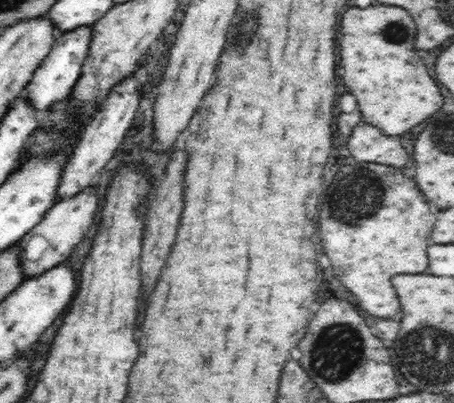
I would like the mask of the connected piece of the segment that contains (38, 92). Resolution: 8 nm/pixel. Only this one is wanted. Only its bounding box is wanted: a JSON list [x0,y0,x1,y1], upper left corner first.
[26,25,92,115]

